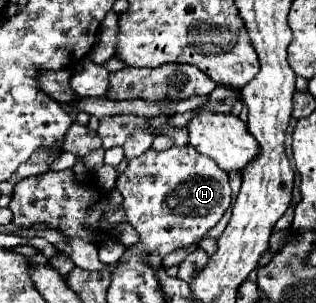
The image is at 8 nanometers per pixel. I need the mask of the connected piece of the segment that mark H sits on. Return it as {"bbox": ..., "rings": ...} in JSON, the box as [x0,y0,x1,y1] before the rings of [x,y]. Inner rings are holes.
{"bbox":[116,144,232,262],"rings":[[[190,144],[172,146],[162,152],[146,150],[128,162],[116,180],[116,190],[124,198],[128,224],[140,234],[140,244],[132,246],[119,262],[128,260],[130,254],[156,252],[166,256],[176,248],[190,246],[220,222],[232,200],[228,174],[216,162],[210,162],[210,158],[198,154]]]}

